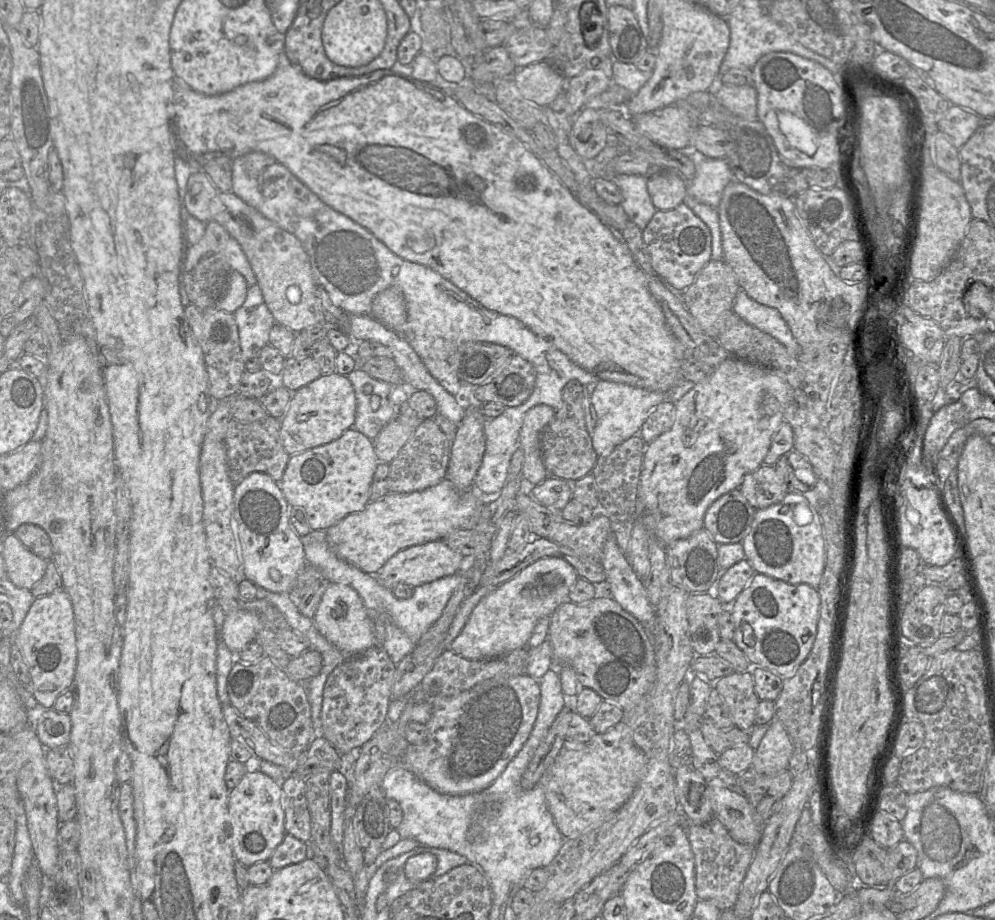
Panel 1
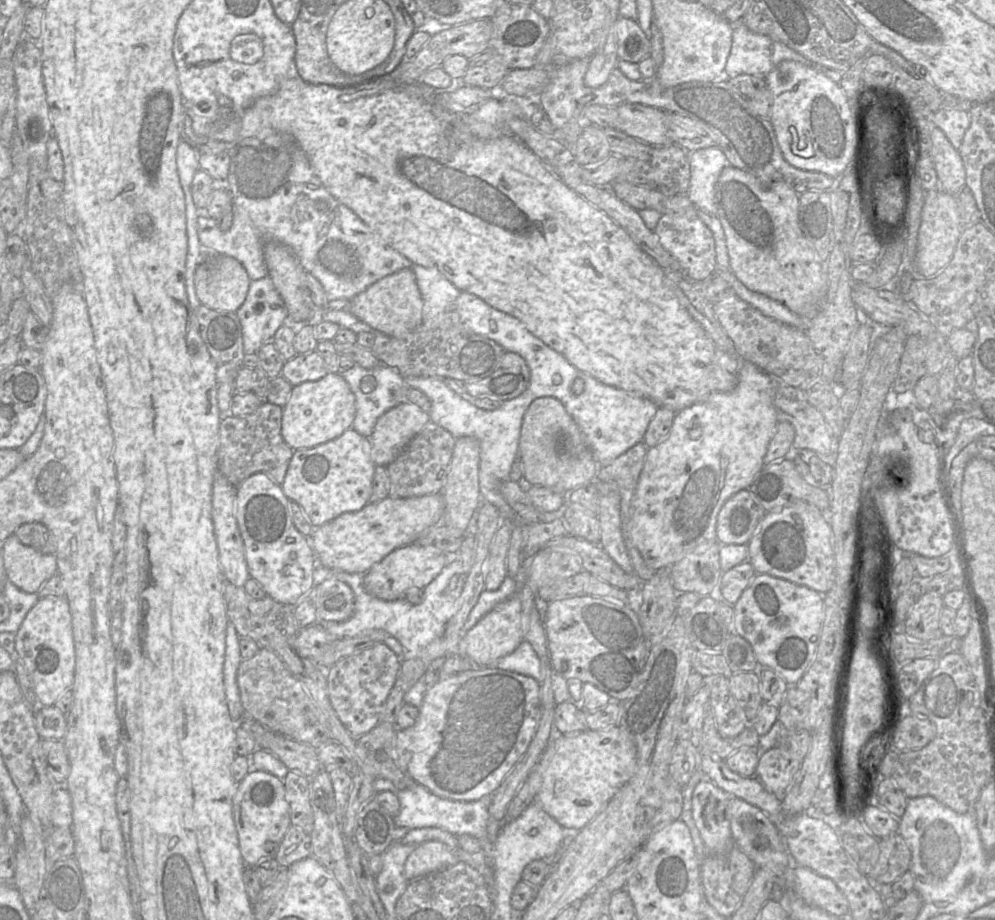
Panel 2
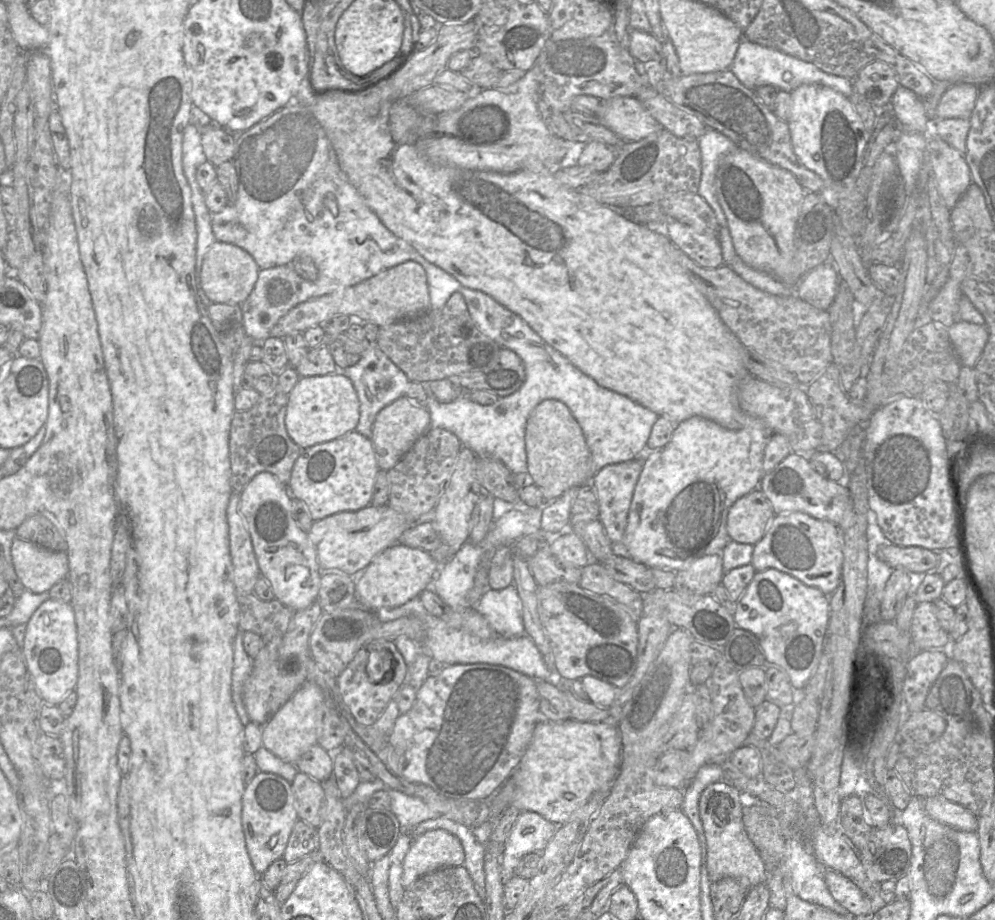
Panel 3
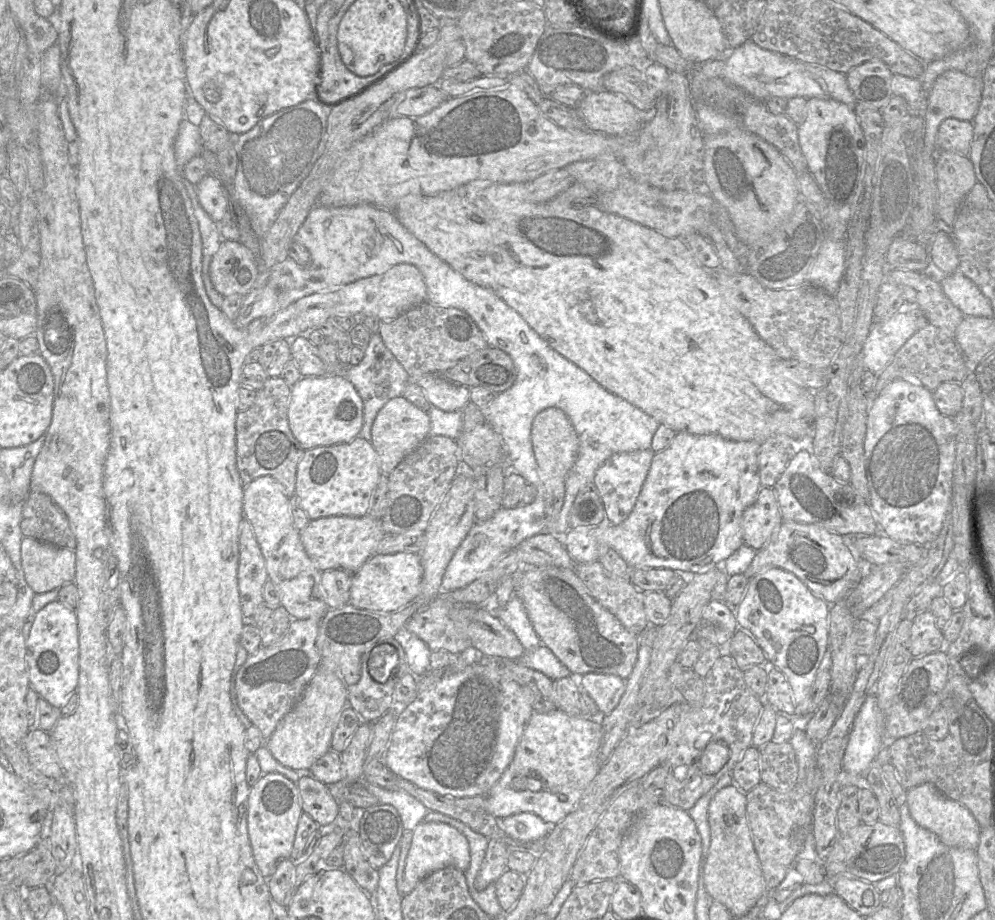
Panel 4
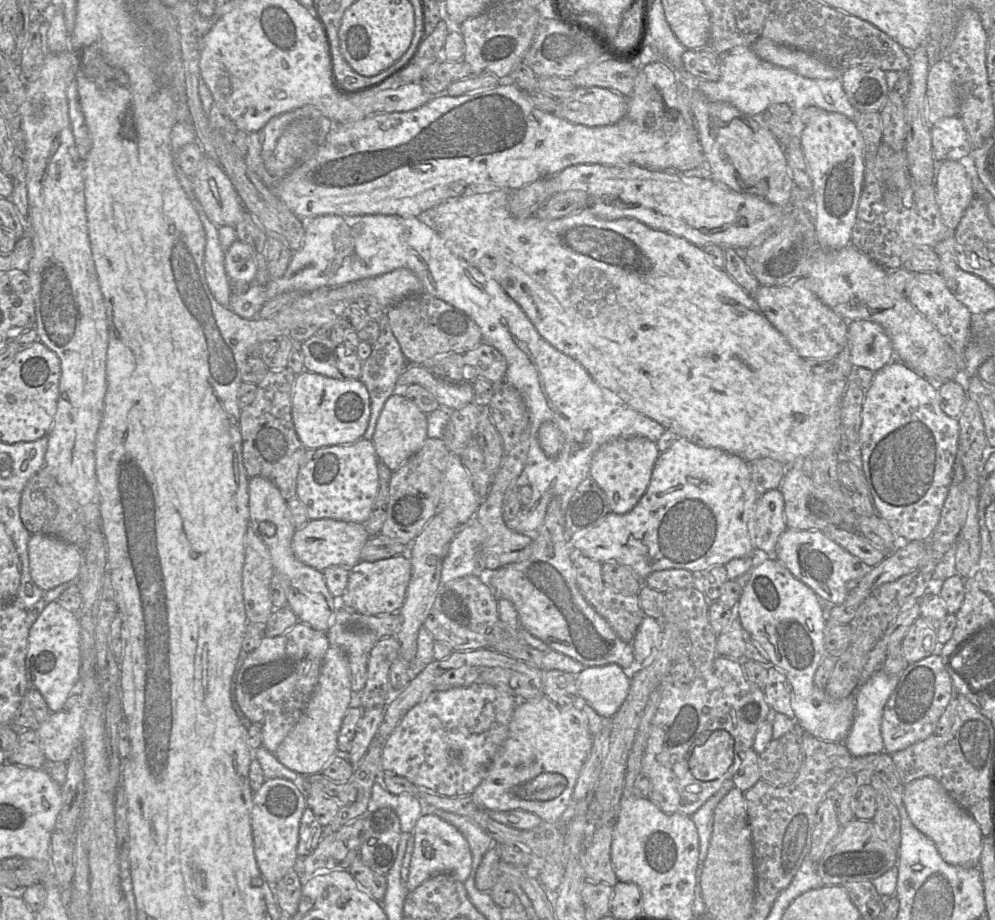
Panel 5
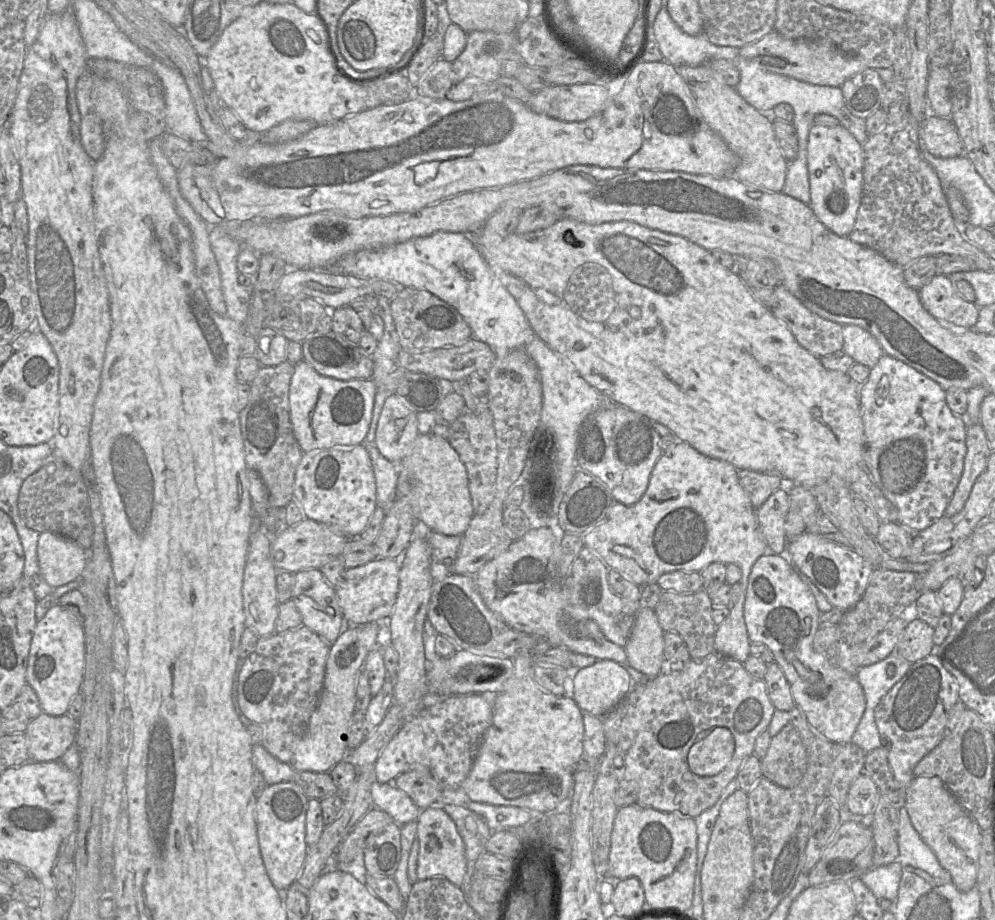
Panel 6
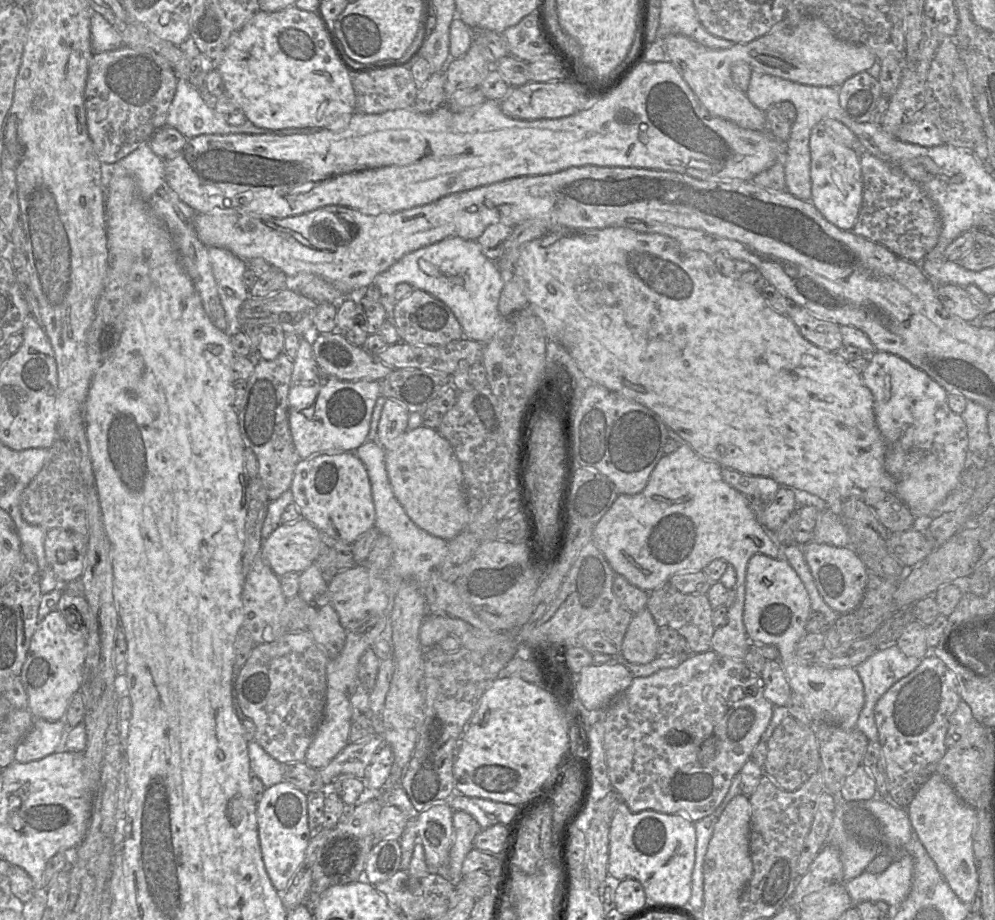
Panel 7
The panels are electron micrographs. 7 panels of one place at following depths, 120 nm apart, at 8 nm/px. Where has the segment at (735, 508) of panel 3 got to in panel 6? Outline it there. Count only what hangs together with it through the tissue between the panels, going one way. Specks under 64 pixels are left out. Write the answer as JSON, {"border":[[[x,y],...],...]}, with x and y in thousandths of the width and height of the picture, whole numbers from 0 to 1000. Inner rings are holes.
{"border":[[[785,530],[776,536],[760,553],[764,578],[772,592],[773,600],[786,601],[792,591],[789,567],[793,554],[793,534]]]}

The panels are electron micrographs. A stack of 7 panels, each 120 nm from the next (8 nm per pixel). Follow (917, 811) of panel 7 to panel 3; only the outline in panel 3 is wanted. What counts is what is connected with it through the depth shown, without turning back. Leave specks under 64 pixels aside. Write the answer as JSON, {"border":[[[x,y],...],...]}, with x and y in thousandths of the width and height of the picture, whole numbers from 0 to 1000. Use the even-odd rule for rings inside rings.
{"border":[[[949,866],[929,868],[932,885],[941,892],[969,904],[982,904],[983,888],[968,876]]]}

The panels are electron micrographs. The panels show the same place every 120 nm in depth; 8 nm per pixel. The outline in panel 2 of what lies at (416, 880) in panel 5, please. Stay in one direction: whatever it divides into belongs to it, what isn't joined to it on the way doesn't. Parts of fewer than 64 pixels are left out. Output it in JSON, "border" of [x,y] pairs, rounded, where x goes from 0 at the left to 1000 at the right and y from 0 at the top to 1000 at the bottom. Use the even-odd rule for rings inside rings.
{"border":[[[428,914],[420,918],[418,923],[411,929],[408,939],[407,947],[411,958],[419,957],[428,951],[434,950],[443,945],[458,940],[461,935],[456,927],[450,922],[450,920],[442,914]]]}

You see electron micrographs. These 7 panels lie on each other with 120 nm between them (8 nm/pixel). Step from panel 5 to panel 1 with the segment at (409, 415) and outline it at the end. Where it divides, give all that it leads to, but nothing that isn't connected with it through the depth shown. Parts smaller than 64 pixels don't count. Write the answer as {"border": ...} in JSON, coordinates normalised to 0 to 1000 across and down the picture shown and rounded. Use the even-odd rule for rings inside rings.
{"border":[[[403,452],[393,457],[376,478],[380,502],[392,504],[425,457],[419,452]]]}

